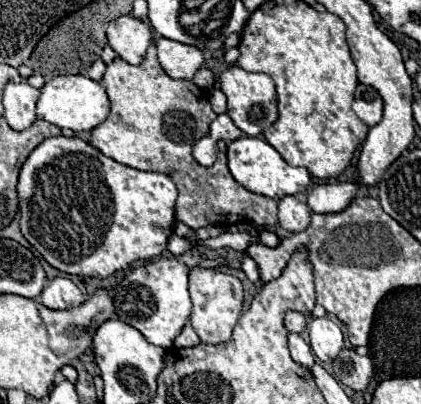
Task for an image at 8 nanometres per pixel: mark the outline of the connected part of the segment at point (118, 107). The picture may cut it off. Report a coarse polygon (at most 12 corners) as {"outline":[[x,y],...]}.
{"outline":[[116,58],[112,104],[90,144],[130,168],[168,174],[176,220],[278,224],[278,202],[192,158],[216,114],[190,80]]}

